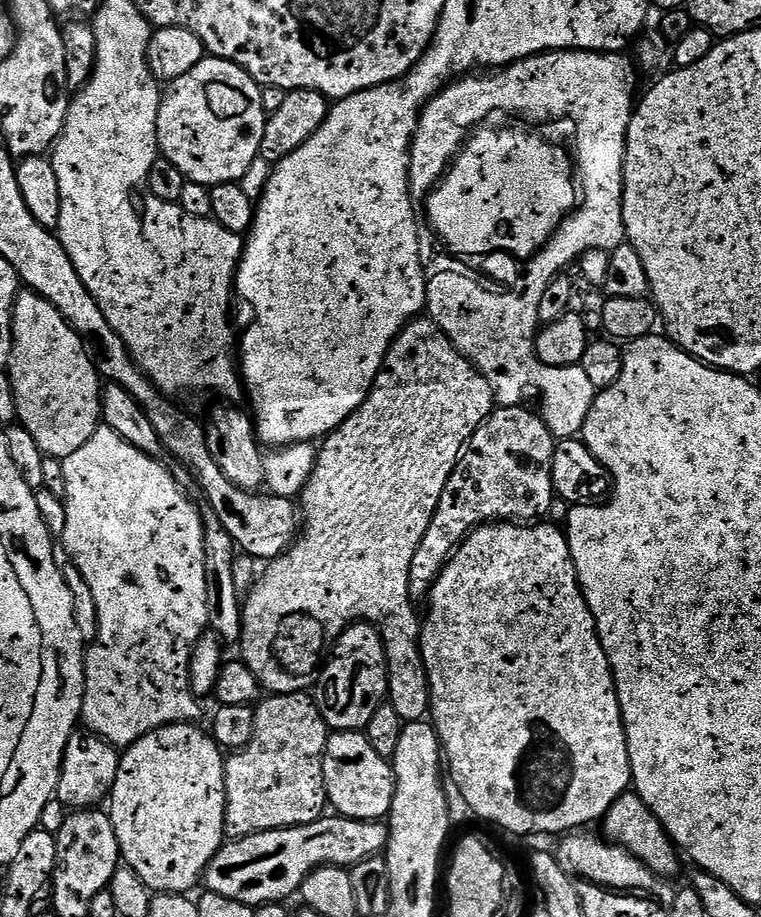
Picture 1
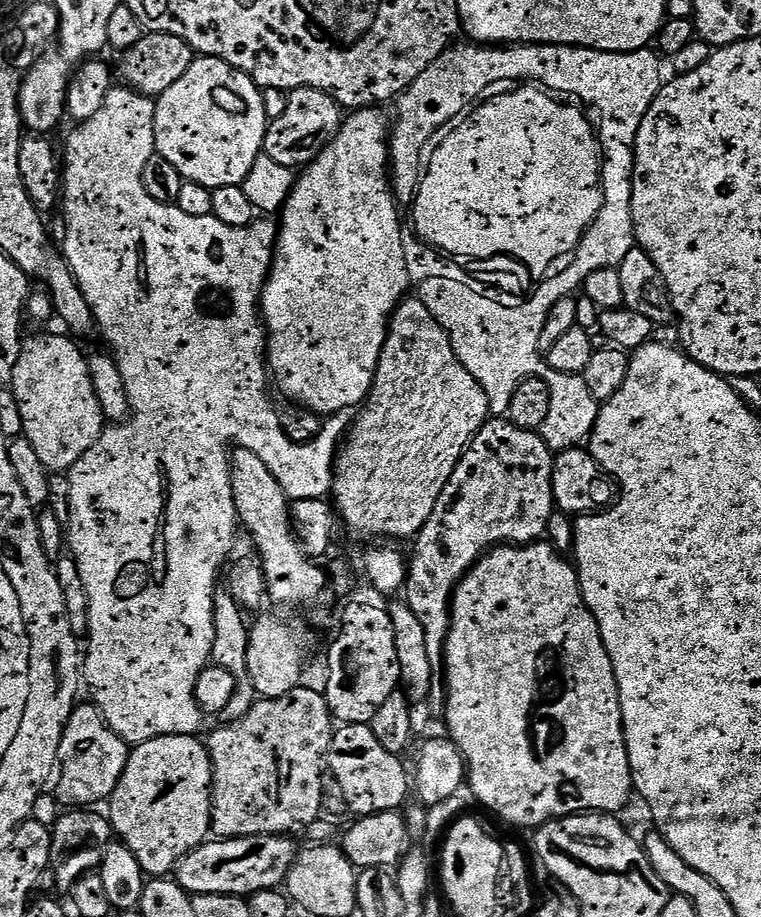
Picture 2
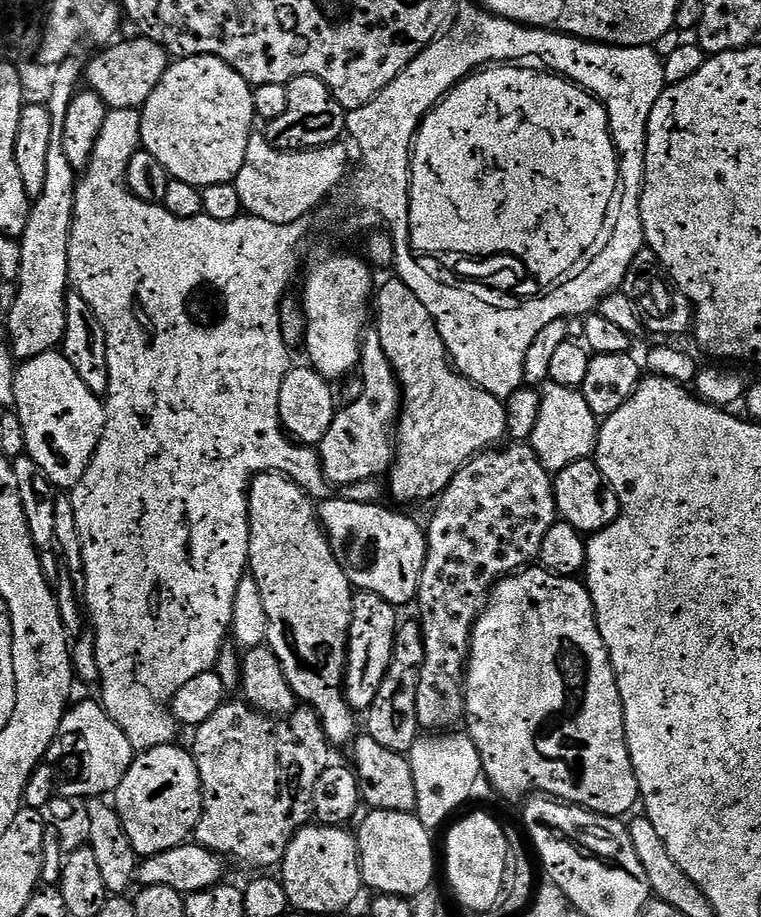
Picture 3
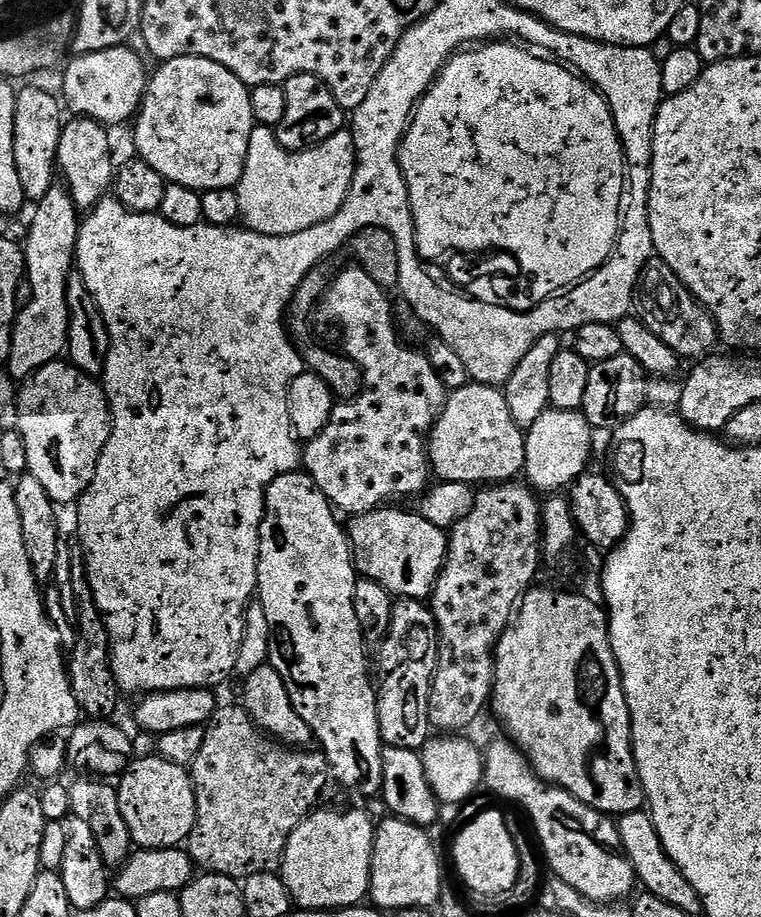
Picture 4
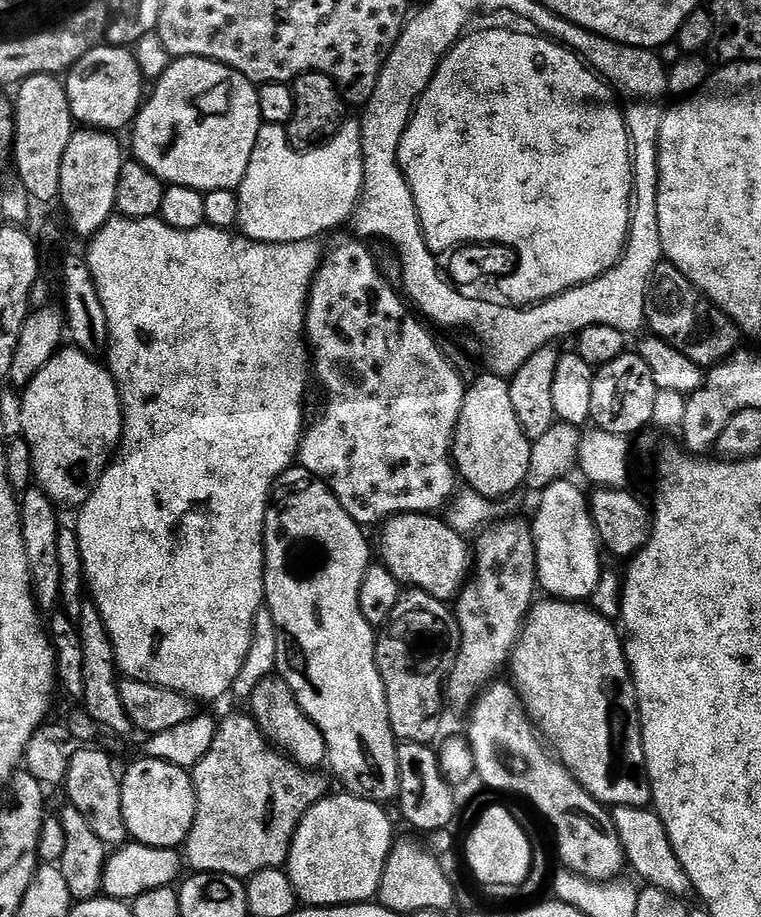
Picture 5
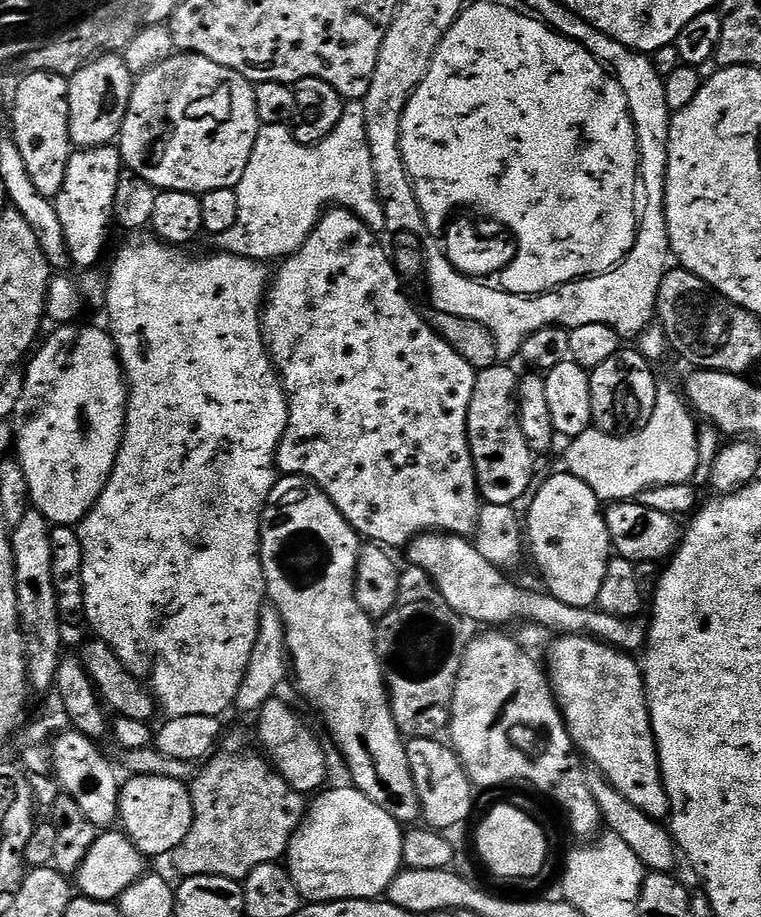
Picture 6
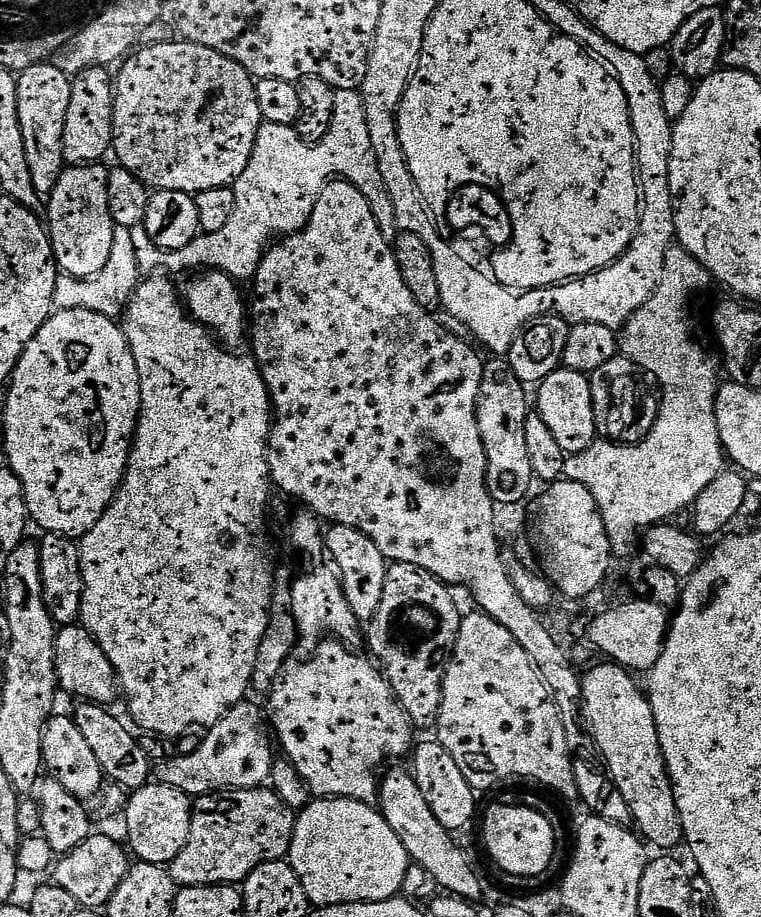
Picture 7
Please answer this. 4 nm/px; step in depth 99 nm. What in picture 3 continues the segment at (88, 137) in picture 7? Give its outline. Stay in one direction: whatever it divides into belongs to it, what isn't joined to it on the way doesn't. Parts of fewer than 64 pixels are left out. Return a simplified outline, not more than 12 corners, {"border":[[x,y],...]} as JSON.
{"border":[[135,38],[86,64],[109,109],[143,109],[168,69],[161,44]]}

